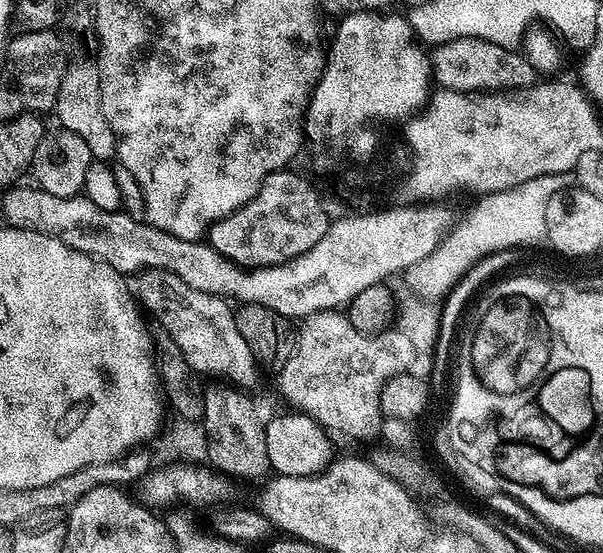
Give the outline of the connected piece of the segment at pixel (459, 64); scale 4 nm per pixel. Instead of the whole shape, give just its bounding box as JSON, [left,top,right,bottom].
[431,36,537,93]

